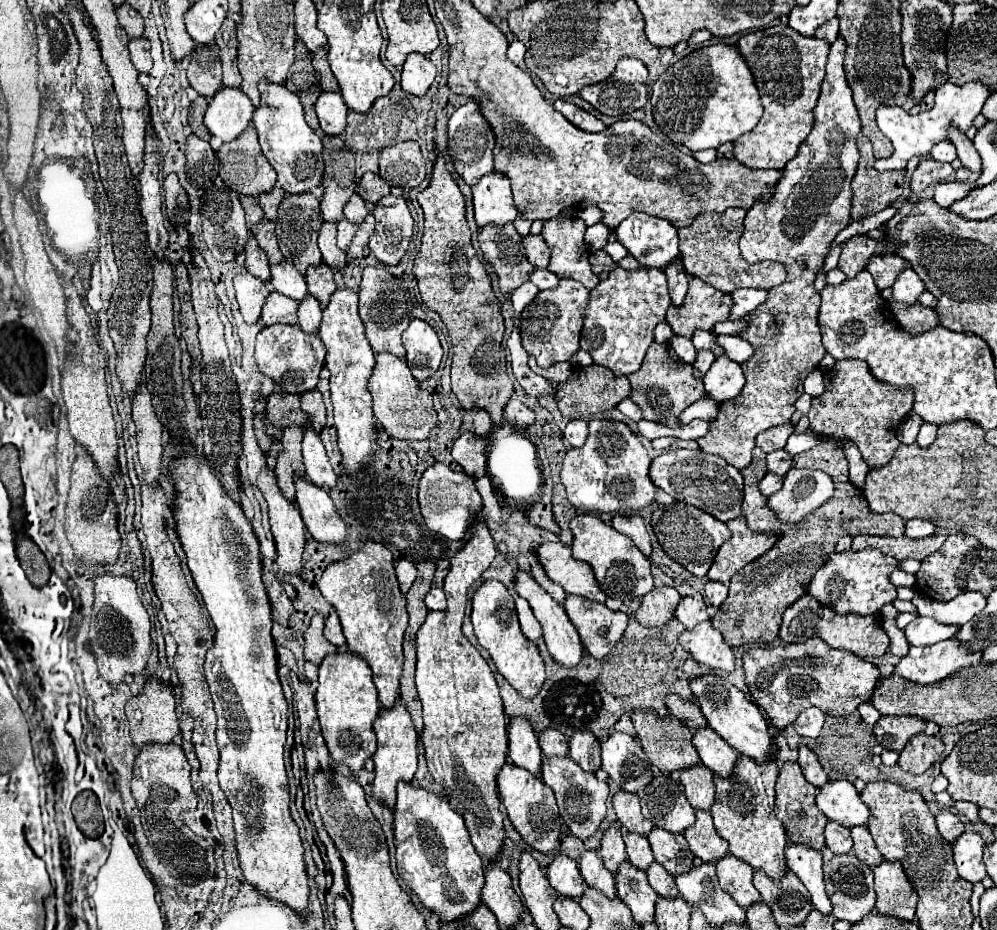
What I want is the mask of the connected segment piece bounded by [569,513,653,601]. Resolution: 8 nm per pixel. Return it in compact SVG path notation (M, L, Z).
M591 513L575 515L571 519L569 527L575 537L571 543L573 557L583 559L585 563L589 563L593 567L601 589L607 591L609 597L621 599L621 601L631 601L637 595L643 597L645 593L649 593L653 589L649 559L635 547L635 543L627 535L615 531L611 525L603 523L599 517L595 517Z

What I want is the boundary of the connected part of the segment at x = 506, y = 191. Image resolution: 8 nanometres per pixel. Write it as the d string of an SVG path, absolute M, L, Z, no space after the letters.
M491 171L485 177L481 177L479 183L475 183L471 189L473 189L475 221L479 227L487 223L495 225L511 223L517 217L511 187L503 173Z

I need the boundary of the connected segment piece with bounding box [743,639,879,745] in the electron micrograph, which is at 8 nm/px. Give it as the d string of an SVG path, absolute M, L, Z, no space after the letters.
M807 639L803 643L789 643L783 647L753 647L743 653L743 671L755 705L759 705L759 709L767 715L773 729L773 745L779 731L791 725L805 707L815 705L823 713L835 717L853 713L859 703L871 699L879 679L879 669L875 665L863 661L851 651L833 649L821 639Z

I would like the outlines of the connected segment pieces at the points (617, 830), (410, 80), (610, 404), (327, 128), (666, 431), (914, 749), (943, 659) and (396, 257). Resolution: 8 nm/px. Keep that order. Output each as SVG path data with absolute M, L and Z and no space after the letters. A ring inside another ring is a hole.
M611 823L607 827L607 831L603 833L601 839L601 849L599 849L603 863L609 871L615 873L615 869L619 867L619 863L623 863L625 857L625 845L623 845L623 837L621 837L621 825L619 823Z
M411 53L411 55L407 55L403 71L401 71L401 87L407 93L423 97L427 93L427 89L431 87L435 73L437 73L435 65L425 55Z
M589 365L589 367L573 367L573 373L567 381L555 385L557 391L557 407L563 417L575 419L575 417L599 417L605 411L617 407L619 401L627 399L631 393L629 379L623 375L611 373L611 369L601 367L601 365Z
M323 91L315 103L315 113L323 133L339 135L347 127L347 107L339 91Z
M642 419L638 422L638 429L641 435L654 440L660 437L671 437L671 428L660 423Z
M917 733L915 737L909 739L905 749L899 753L897 765L913 775L925 773L945 751L945 745L939 737Z
M945 641L945 643L935 643L929 647L909 647L909 653L897 663L895 673L903 675L905 679L919 683L919 685L927 685L927 683L935 683L945 679L947 675L963 669L963 667L971 667L971 665L979 665L981 661L981 653L971 653L967 643L959 643L959 641Z
M387 195L373 207L375 231L369 247L385 265L397 265L413 237L413 219L403 197Z

